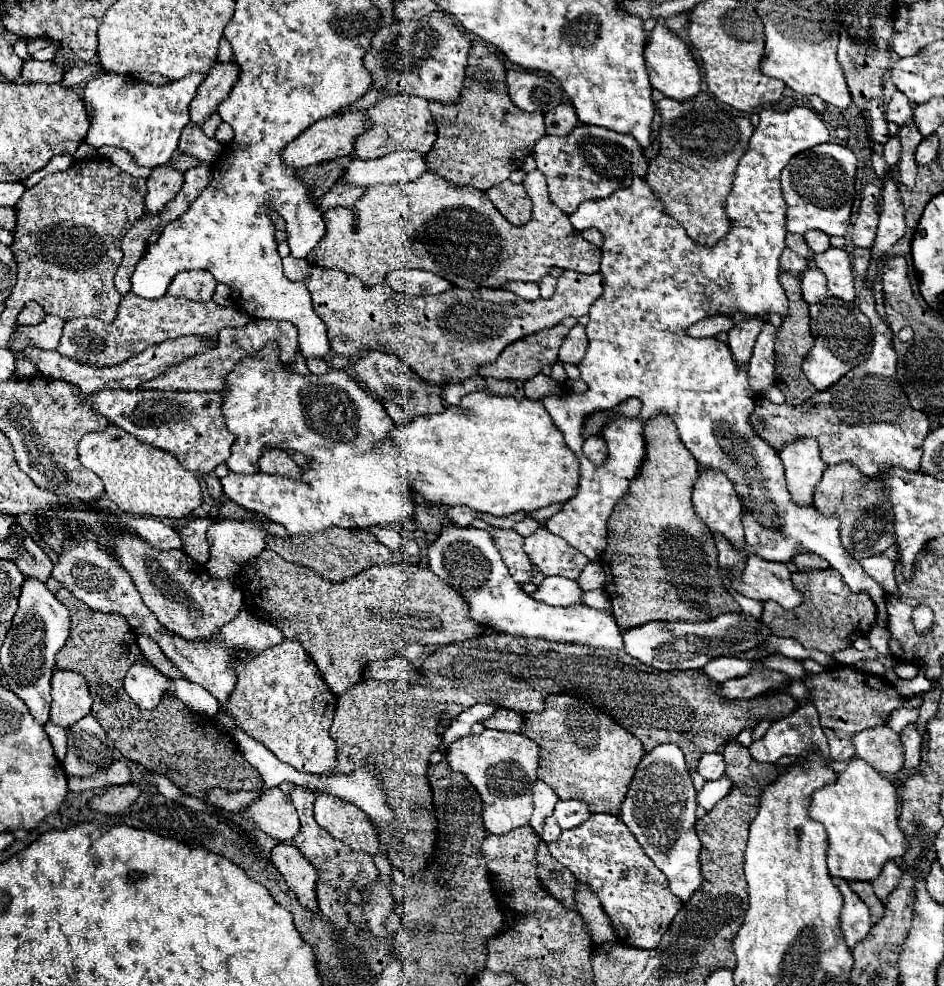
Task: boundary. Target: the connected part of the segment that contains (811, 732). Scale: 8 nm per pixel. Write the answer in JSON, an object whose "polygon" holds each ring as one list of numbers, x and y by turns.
{"polygon":[[805,704,805,706,799,706,795,710,795,714,773,722,769,726,769,730,765,732,765,736,761,740,755,740,749,746,749,750,751,750,753,758,757,758,757,762,775,762,775,760,779,760,785,754,797,758,805,757,808,755,809,749,814,747,819,750,826,762,832,760,831,756,829,756,830,750,827,738,819,723,818,712,811,704]]}

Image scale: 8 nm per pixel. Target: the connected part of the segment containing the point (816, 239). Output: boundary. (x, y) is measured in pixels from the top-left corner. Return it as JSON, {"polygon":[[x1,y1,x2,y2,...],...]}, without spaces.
{"polygon":[[809,230,809,232,805,234,805,240,807,240,807,246,811,248,811,252,815,252,815,254,825,252,825,250,831,248,829,236,827,236,825,232,821,232,821,230]]}

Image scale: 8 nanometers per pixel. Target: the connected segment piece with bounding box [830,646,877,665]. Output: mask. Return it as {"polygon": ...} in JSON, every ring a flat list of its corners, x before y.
{"polygon":[[851,646,845,650,830,654,830,656,833,656,833,658,835,658,835,660,840,664,853,665,859,660,876,659,877,653,873,648,861,652]]}

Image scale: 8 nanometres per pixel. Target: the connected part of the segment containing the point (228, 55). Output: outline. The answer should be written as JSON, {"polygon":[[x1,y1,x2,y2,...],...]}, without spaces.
{"polygon":[[221,38,221,42,219,42,219,52,217,52,217,62,235,62,235,58,233,58,233,52,231,52,231,44,225,40,225,38]]}

